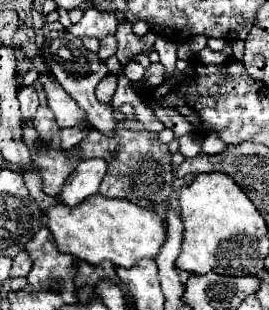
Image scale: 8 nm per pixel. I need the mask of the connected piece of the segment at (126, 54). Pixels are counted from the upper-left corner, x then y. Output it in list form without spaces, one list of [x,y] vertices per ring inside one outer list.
[[[123,22],[119,24],[117,28],[117,40],[119,40],[119,48],[117,48],[117,58],[123,66],[127,66],[129,62],[133,62],[139,54],[149,54],[155,46],[155,40],[157,40],[157,34],[149,32],[145,36],[137,36],[133,30],[131,30],[131,24],[129,22]]]

